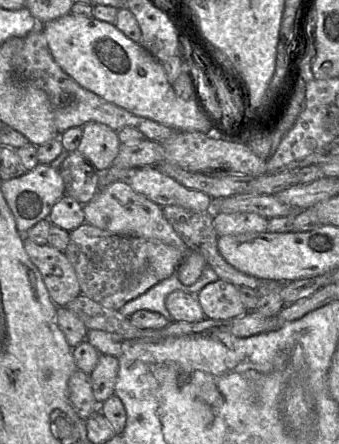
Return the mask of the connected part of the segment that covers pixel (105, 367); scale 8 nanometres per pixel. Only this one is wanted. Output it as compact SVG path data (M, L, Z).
M100 355L94 370L90 373L93 394L98 403L102 404L114 395L118 371L117 357Z

